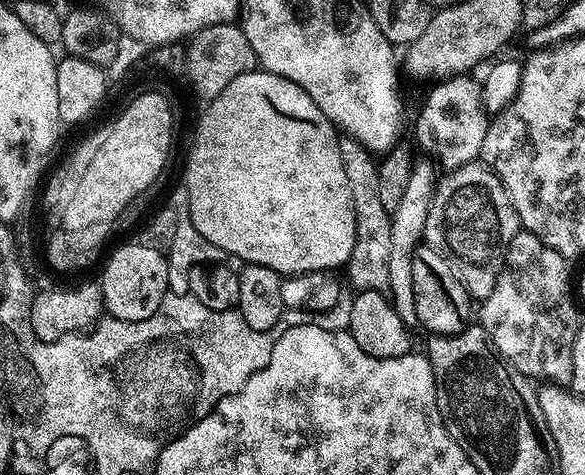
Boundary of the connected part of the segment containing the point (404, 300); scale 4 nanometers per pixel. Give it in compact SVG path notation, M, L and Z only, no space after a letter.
M414 169L402 199L397 203L397 208L390 211L390 239L392 243L390 245L387 289L397 316L401 316L401 320L409 328L419 326L417 308L413 304L413 252L423 242L425 220L429 220L429 204L435 195L436 185L437 180L431 176L429 171Z

